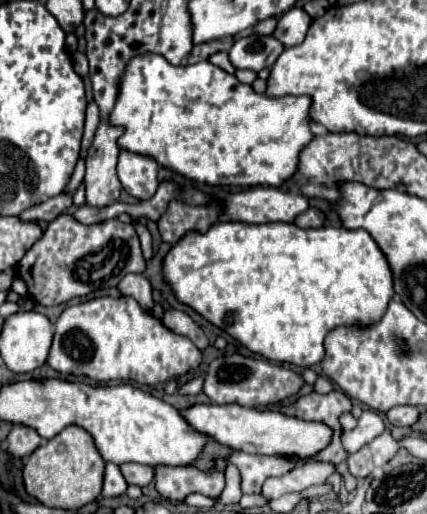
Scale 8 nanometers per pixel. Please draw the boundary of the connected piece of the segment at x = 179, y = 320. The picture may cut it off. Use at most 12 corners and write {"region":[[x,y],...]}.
{"region":[[181,310],[163,312],[163,324],[187,336],[199,350],[209,346],[203,330]]}

